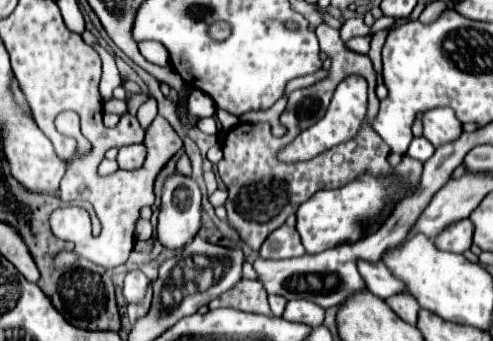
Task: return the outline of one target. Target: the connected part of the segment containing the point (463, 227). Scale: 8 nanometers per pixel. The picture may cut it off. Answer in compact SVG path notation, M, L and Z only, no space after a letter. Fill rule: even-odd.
M469 218L465 222L457 222L455 226L449 226L447 232L435 238L435 246L439 250L447 250L455 254L463 254L465 250L471 248L471 244L473 244L473 226Z

